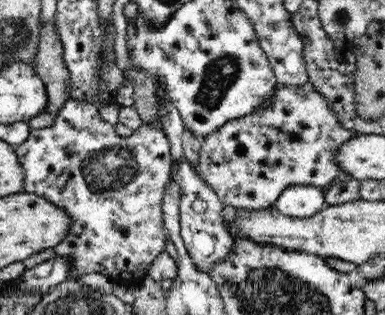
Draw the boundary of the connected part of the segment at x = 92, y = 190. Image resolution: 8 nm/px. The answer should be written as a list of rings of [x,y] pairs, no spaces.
[[[70,99],[64,106],[61,107],[58,113],[58,119],[50,127],[43,127],[42,129],[31,128],[29,138],[16,146],[18,160],[22,163],[22,168],[25,172],[25,186],[26,192],[36,194],[38,197],[46,198],[46,201],[58,205],[58,209],[64,209],[67,217],[74,217],[76,221],[67,228],[63,237],[55,247],[57,255],[68,255],[73,258],[73,269],[69,271],[71,279],[77,279],[86,275],[86,273],[101,273],[109,278],[113,283],[121,287],[135,287],[140,281],[149,273],[150,266],[156,255],[166,250],[166,233],[167,229],[163,224],[163,209],[161,206],[167,185],[171,180],[170,167],[171,162],[171,149],[169,139],[163,130],[163,125],[159,118],[154,123],[143,123],[136,129],[130,136],[118,136],[115,132],[115,126],[109,122],[104,121],[98,112],[99,107],[96,104],[86,103],[85,101],[78,101],[77,99]]]

